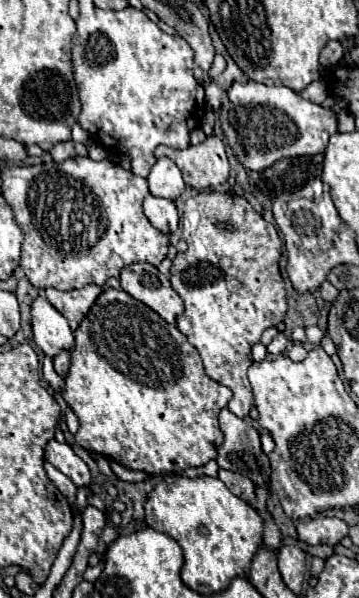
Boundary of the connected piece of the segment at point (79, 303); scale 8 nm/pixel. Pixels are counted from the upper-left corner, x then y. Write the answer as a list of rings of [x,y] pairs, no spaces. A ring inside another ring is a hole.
[[[85,285],[81,289],[71,289],[71,291],[57,291],[57,289],[49,287],[49,289],[45,289],[45,295],[51,301],[51,305],[69,321],[69,327],[77,329],[83,315],[95,303],[95,299],[101,291],[103,289],[97,285]]]

